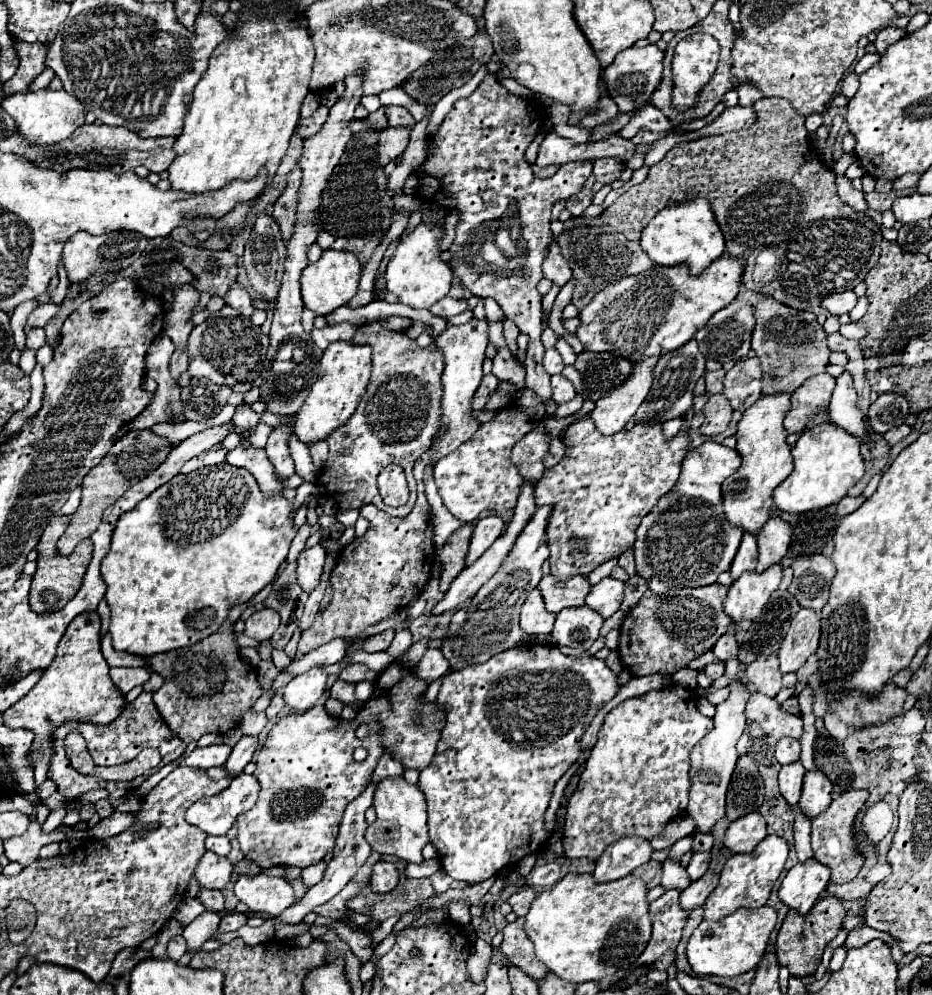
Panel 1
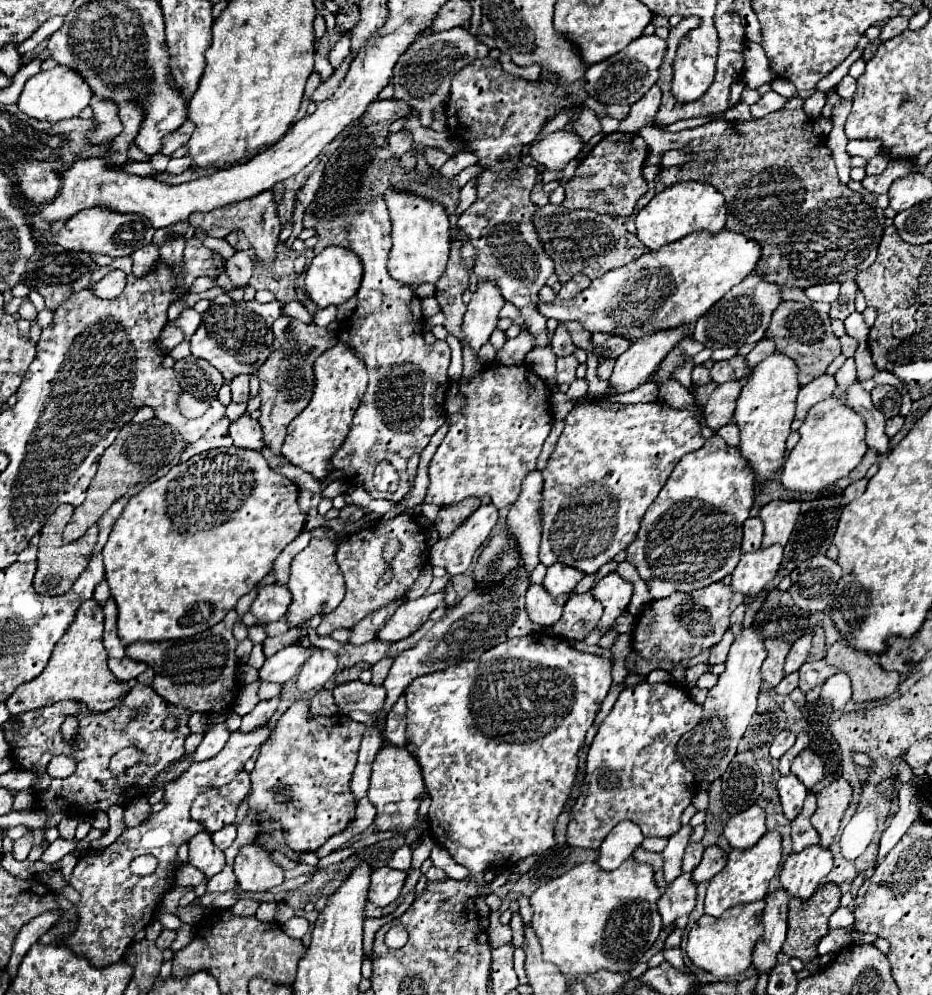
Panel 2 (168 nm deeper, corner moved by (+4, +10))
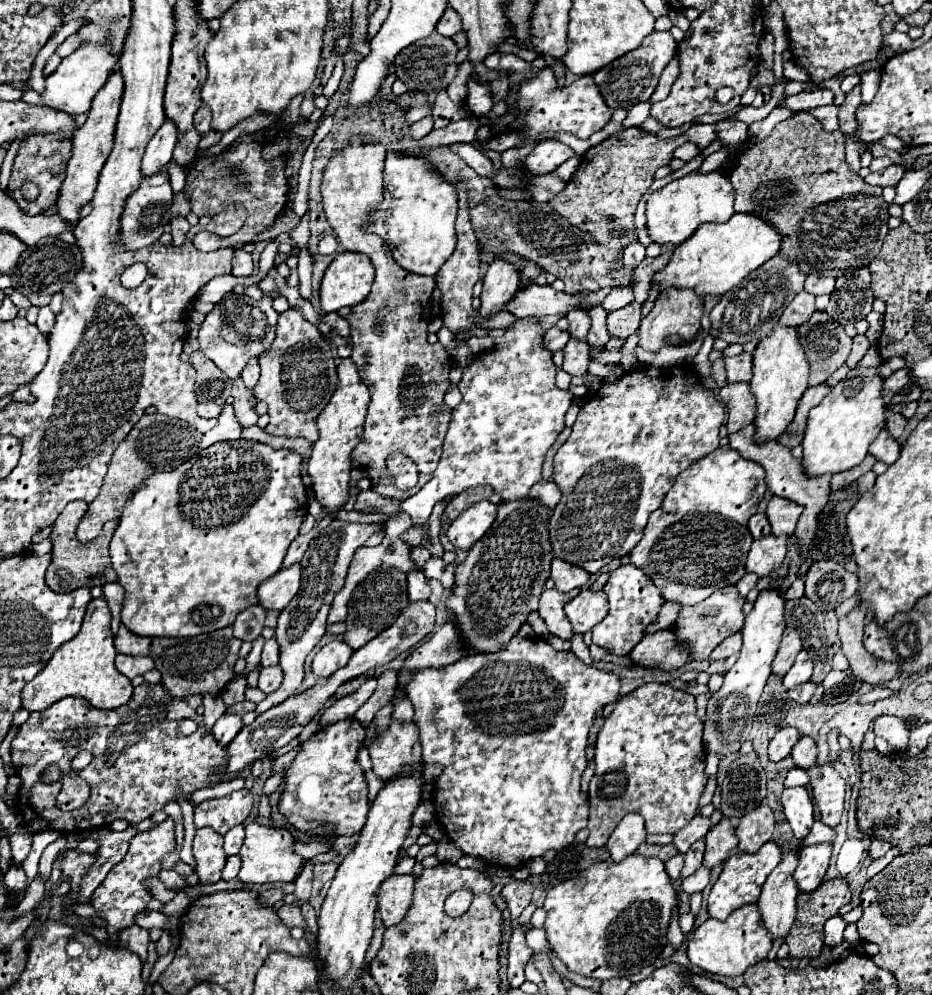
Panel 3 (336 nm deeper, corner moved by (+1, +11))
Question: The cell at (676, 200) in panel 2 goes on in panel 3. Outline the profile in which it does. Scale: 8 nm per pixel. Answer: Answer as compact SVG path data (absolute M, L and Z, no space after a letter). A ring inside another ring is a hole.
M693 171L649 195L647 199L649 237L659 245L665 243L679 245L685 239L689 239L701 223L725 223L735 213L733 201L735 201L735 189L723 171L711 171L711 173Z

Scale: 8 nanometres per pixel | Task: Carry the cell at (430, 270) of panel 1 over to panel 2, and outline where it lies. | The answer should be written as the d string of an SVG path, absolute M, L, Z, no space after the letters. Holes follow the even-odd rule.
M396 190L386 192L386 204L392 222L392 250L388 258L390 276L414 288L420 284L436 284L444 274L450 254L450 222L444 206Z

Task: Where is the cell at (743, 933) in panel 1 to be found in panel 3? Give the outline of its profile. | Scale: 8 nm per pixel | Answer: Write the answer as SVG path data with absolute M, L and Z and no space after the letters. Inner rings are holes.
M743 905L735 909L725 921L717 921L711 917L701 927L693 929L687 941L687 957L693 965L707 973L735 977L743 975L747 967L767 959L771 945L773 945L771 933L763 925L757 905Z

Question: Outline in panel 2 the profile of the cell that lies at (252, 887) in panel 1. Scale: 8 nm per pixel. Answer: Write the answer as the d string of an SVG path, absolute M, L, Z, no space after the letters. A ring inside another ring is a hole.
M260 844L240 848L234 860L234 874L244 892L268 892L284 882L284 870L270 860Z

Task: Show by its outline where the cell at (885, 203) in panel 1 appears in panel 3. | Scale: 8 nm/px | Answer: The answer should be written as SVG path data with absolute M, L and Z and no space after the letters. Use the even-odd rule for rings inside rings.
M891 165L881 173L869 173L865 177L865 181L869 185L879 185L879 187L889 187L891 185L891 187L895 187L901 181L903 175L905 175L905 169L901 165Z

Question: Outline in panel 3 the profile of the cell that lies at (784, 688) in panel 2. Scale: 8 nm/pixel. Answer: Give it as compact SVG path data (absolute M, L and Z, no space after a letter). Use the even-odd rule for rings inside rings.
M809 681L809 683L803 683L801 687L795 687L795 689L791 689L789 691L789 695L791 695L791 699L793 701L797 701L797 703L809 703L809 699L813 697L813 693L815 693L815 683L813 681Z

